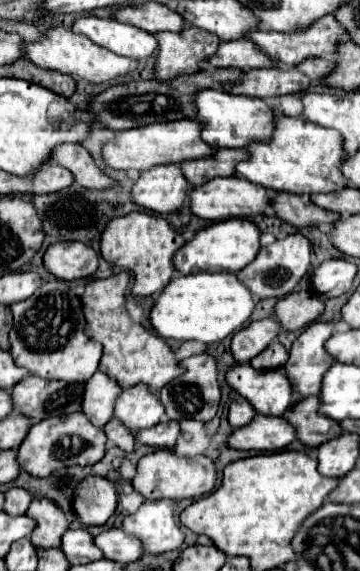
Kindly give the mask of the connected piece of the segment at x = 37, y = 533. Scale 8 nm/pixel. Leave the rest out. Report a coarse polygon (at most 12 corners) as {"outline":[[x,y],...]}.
{"outline":[[37,497],[27,515],[37,521],[35,547],[61,545],[69,521],[57,503]]}

